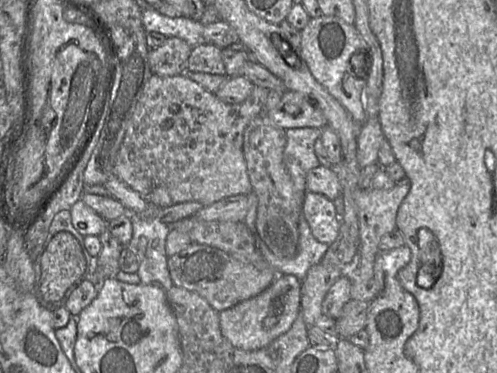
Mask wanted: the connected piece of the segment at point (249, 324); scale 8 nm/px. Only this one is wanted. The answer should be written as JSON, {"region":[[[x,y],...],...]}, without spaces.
{"region":[[[279,275],[263,292],[219,312],[222,336],[234,347],[252,351],[265,347],[290,329],[298,316],[301,285],[293,275]]]}

